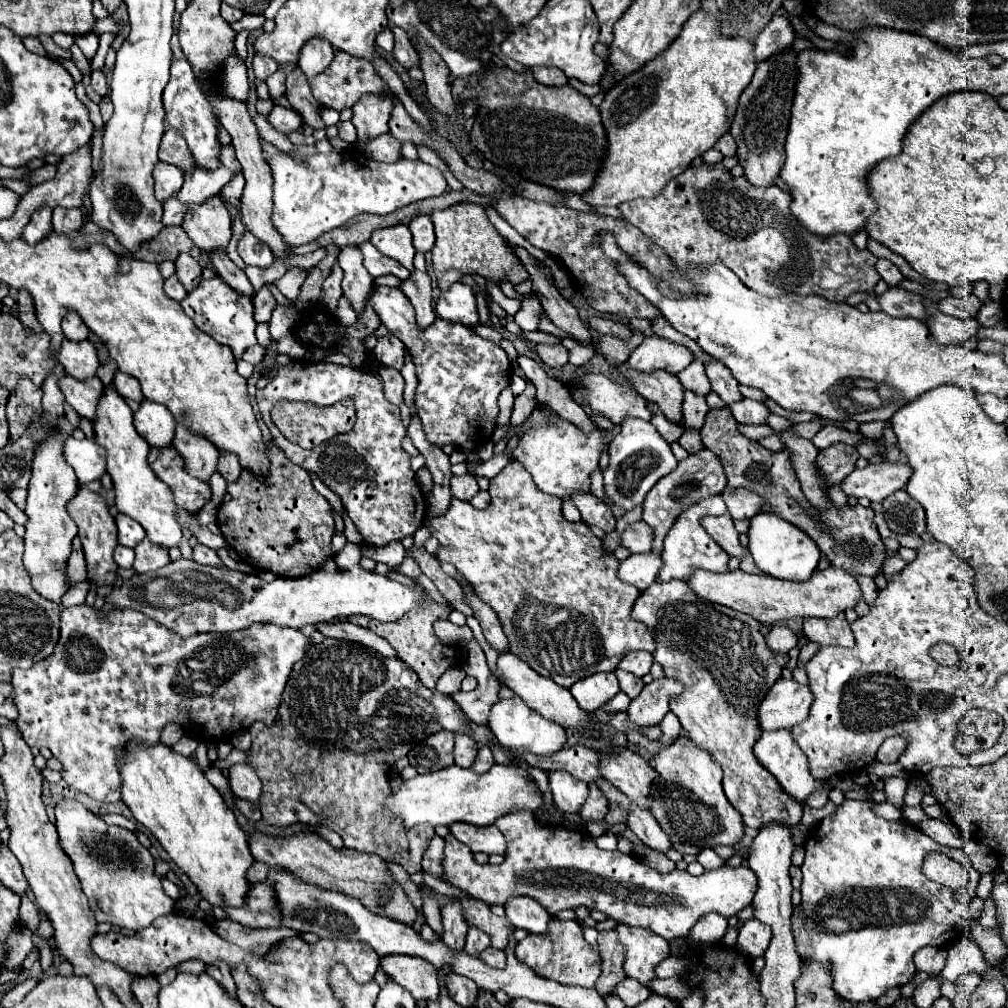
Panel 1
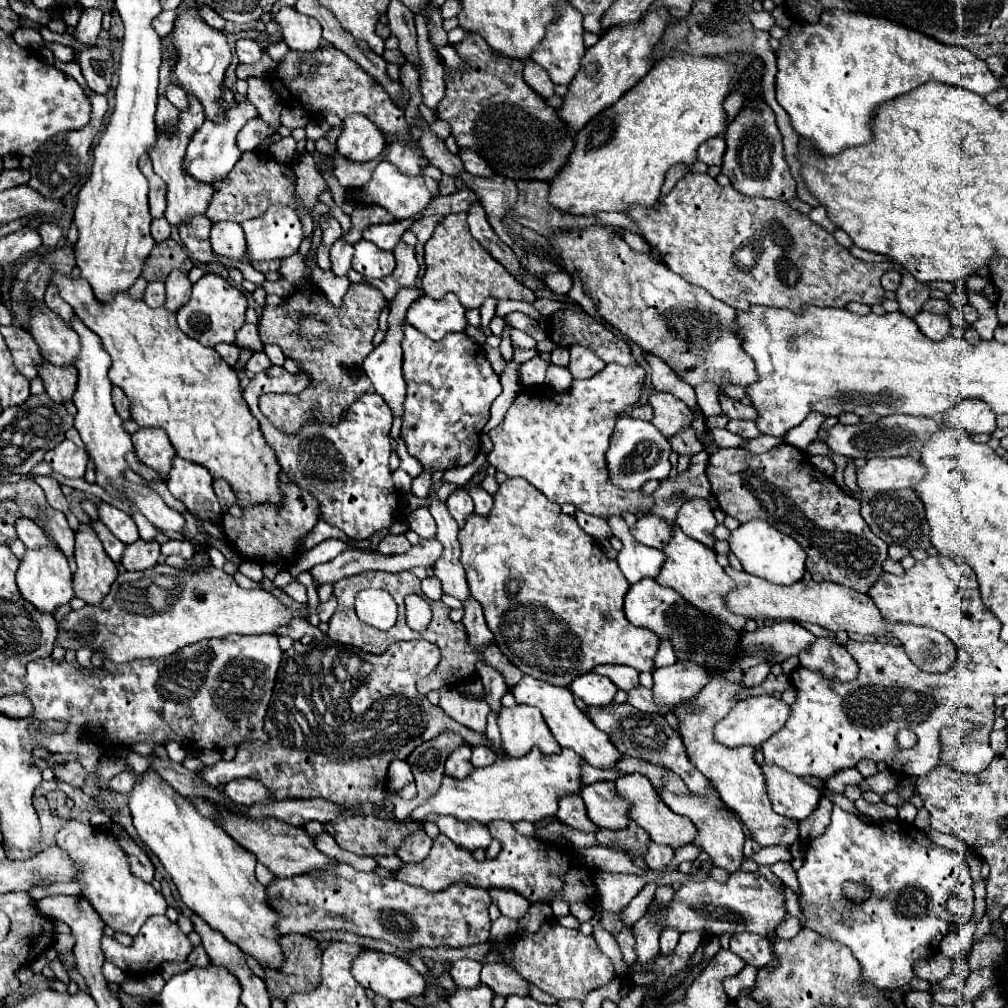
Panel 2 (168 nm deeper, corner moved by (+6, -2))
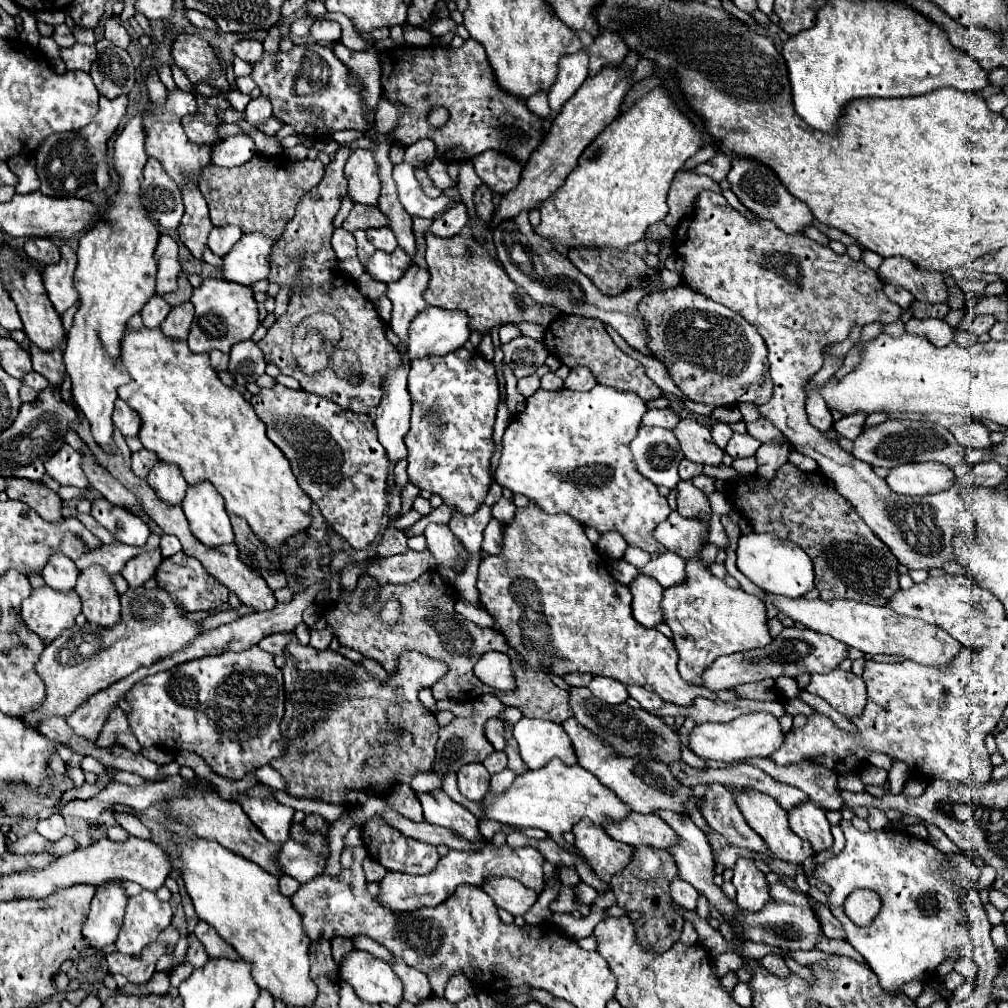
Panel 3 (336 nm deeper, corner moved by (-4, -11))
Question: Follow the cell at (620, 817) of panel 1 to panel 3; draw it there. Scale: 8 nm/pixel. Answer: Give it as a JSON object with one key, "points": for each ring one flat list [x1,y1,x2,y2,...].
{"points":[[637,846,633,850,631,862,611,878,611,890,617,898,617,904,625,908,627,916,633,920,635,938,643,950,651,952,665,952,671,948,683,928,683,918,671,908,671,894,669,882,677,876,677,866,667,850,657,850,651,846]]}

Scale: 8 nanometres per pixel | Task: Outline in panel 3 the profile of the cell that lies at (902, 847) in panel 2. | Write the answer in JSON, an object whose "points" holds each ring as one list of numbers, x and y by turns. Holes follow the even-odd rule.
{"points":[[841,820,841,830,847,840,843,852,825,860,813,876,831,888,827,892,829,910,839,918,847,942,865,958,885,992,903,992,907,982,931,978,943,960,973,954,963,890,945,878,947,856,941,850,905,830,863,834,849,820],[857,888,875,890,883,902,881,912,865,928,855,926,843,912,845,898]]}

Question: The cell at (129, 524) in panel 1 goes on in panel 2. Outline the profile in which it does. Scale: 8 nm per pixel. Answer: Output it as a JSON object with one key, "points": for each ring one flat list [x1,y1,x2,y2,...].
{"points":[[99,503,97,513,99,513,99,519,109,527,109,531,125,545,135,543,139,539,137,525,131,521,131,517,125,511,121,511,109,503]]}

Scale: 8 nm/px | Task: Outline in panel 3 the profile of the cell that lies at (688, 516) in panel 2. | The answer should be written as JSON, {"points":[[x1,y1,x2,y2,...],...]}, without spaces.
{"points":[[681,480,677,484,679,496,677,496,677,512,685,518,699,518,709,522,711,520,711,504,707,496,695,488,691,482]]}

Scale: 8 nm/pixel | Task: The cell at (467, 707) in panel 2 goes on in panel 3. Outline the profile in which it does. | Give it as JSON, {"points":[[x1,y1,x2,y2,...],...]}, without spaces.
{"points":[[491,718,485,724,485,736,491,742,491,746,495,750,503,750,505,748,505,738,503,738,503,720,499,718]]}

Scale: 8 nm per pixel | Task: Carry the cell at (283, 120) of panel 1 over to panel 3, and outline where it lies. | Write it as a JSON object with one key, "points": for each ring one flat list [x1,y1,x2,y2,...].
{"points":[[247,134,229,136,213,148,211,164,215,166,241,166,255,156,255,142]]}

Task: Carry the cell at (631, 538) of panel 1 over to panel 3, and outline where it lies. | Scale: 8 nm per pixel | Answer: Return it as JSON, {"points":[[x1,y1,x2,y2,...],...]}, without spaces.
{"points":[[671,512,669,518,655,528,653,536,665,550,687,558,703,548,705,530,707,526,697,518,683,518,679,512]]}

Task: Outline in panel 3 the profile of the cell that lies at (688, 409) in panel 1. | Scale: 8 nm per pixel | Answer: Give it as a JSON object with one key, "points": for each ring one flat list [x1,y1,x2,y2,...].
{"points":[[683,458,679,464,679,476,683,480,691,480,695,474,701,474,701,472,703,472,703,466,699,466,697,462,691,462,687,458]]}

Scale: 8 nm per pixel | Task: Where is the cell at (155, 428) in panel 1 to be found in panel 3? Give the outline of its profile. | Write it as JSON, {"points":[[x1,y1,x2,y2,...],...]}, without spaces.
{"points":[[159,460,151,468,151,472,147,476,147,482,159,494,159,498,169,502,169,504,181,504,181,500,185,496,185,490,187,490,187,482,179,474,179,468,171,466,163,460]]}

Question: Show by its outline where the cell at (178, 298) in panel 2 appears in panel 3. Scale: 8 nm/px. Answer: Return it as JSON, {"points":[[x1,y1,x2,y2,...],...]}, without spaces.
{"points":[[183,302,169,312,169,316,161,324,161,330,169,338,187,338,191,322,193,322,193,304]]}

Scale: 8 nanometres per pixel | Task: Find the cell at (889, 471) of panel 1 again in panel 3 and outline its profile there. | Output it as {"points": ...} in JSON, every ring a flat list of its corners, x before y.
{"points":[[939,462,923,464,901,464,889,470,887,484,893,492,905,496,925,496,937,494,953,486,955,474,951,468]]}

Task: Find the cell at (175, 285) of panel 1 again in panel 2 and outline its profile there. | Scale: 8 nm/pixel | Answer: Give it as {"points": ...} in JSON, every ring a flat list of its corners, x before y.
{"points":[[161,281,149,283,147,289,145,289,145,295,143,295,143,301,145,301,149,307,153,307,153,309,163,307,163,303,165,303,165,285,163,285]]}

